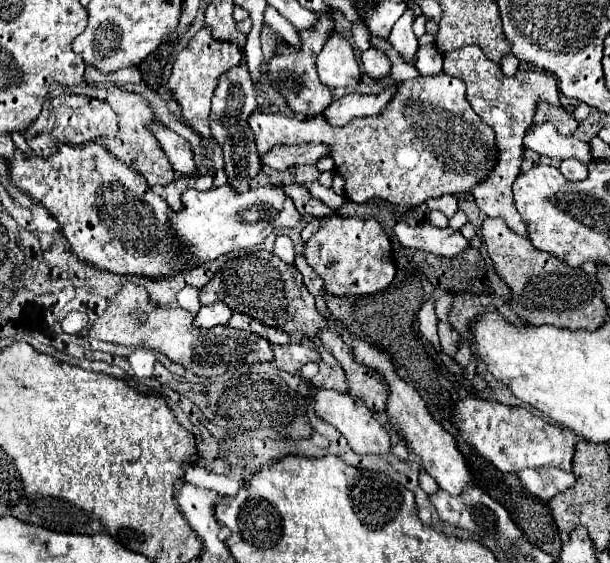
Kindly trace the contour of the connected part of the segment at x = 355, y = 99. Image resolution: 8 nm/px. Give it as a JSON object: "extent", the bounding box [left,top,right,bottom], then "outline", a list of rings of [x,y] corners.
{"extent":[325,84,399,124],"outline":[[[399,84],[389,86],[381,94],[347,94],[329,104],[325,110],[325,118],[331,124],[347,124],[359,116],[377,116],[383,108],[387,108],[389,100],[393,100]]]}

